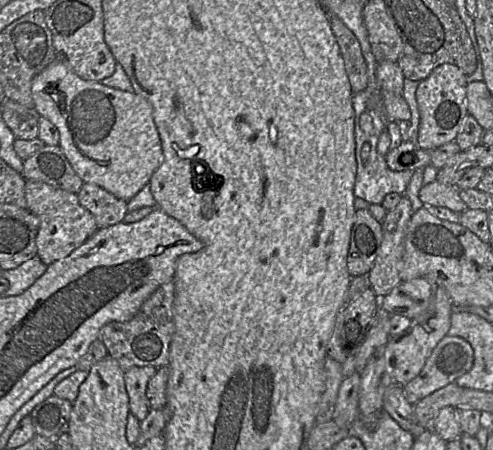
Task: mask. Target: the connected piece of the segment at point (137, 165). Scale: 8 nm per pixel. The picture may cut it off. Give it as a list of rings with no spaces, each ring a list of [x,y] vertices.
[[[57,58],[31,84],[33,108],[59,131],[59,147],[84,183],[95,184],[128,202],[164,160],[153,108],[142,96],[77,76]]]

